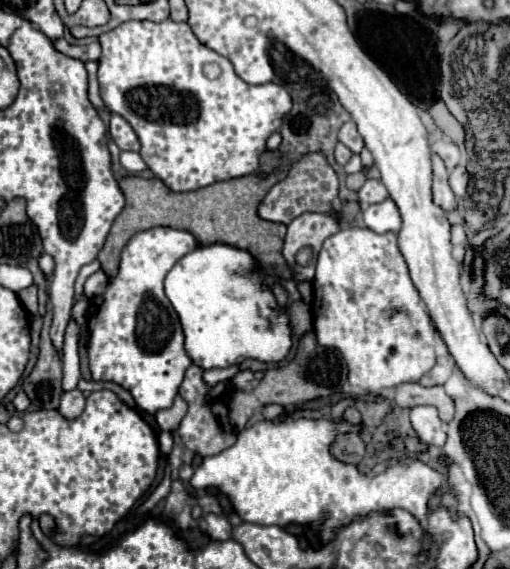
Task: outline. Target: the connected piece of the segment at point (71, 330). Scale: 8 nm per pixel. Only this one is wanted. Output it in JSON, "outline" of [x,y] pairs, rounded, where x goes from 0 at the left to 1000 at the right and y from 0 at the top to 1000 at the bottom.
{"outline":[[[137,564],[133,582],[129,582],[129,596],[125,596],[125,687],[137,687],[153,677],[157,666],[157,634],[153,634],[153,571],[145,564]]]}

